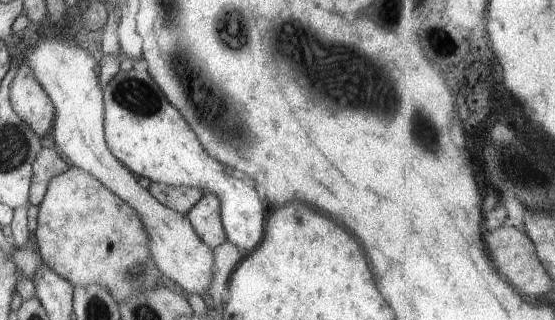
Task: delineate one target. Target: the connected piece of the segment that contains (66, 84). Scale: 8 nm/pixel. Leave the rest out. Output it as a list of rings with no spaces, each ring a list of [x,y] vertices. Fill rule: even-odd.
[[[46,31],[47,38],[36,43],[36,47],[30,48],[34,40],[24,40],[20,47],[21,63],[32,70],[33,76],[46,92],[53,103],[54,117],[51,125],[51,133],[55,148],[60,149],[62,157],[74,167],[84,170],[95,177],[106,189],[117,195],[125,204],[128,204],[138,215],[141,224],[145,227],[149,239],[149,252],[157,268],[164,275],[168,284],[178,288],[182,293],[198,294],[204,298],[210,293],[209,285],[212,277],[213,250],[211,250],[197,235],[189,222],[186,214],[174,211],[156,201],[146,188],[142,188],[137,182],[137,177],[124,164],[116,159],[108,149],[104,139],[103,130],[103,93],[98,81],[100,66],[86,49],[81,49],[72,39],[63,38],[50,31]]]

